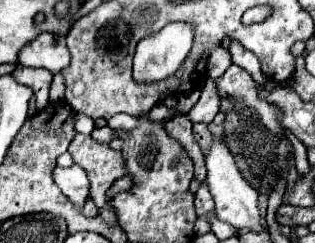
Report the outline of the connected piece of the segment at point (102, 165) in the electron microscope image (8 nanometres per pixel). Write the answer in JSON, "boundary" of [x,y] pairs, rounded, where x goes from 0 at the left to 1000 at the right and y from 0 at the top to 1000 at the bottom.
{"boundary":[[[238,551],[219,593],[219,634],[232,642],[232,667],[276,708],[289,807],[308,856],[327,864],[346,831],[346,815],[333,807],[340,782],[359,765],[365,741],[384,733],[384,716],[397,716],[384,626],[352,617],[346,593],[302,584],[289,560]]]}

